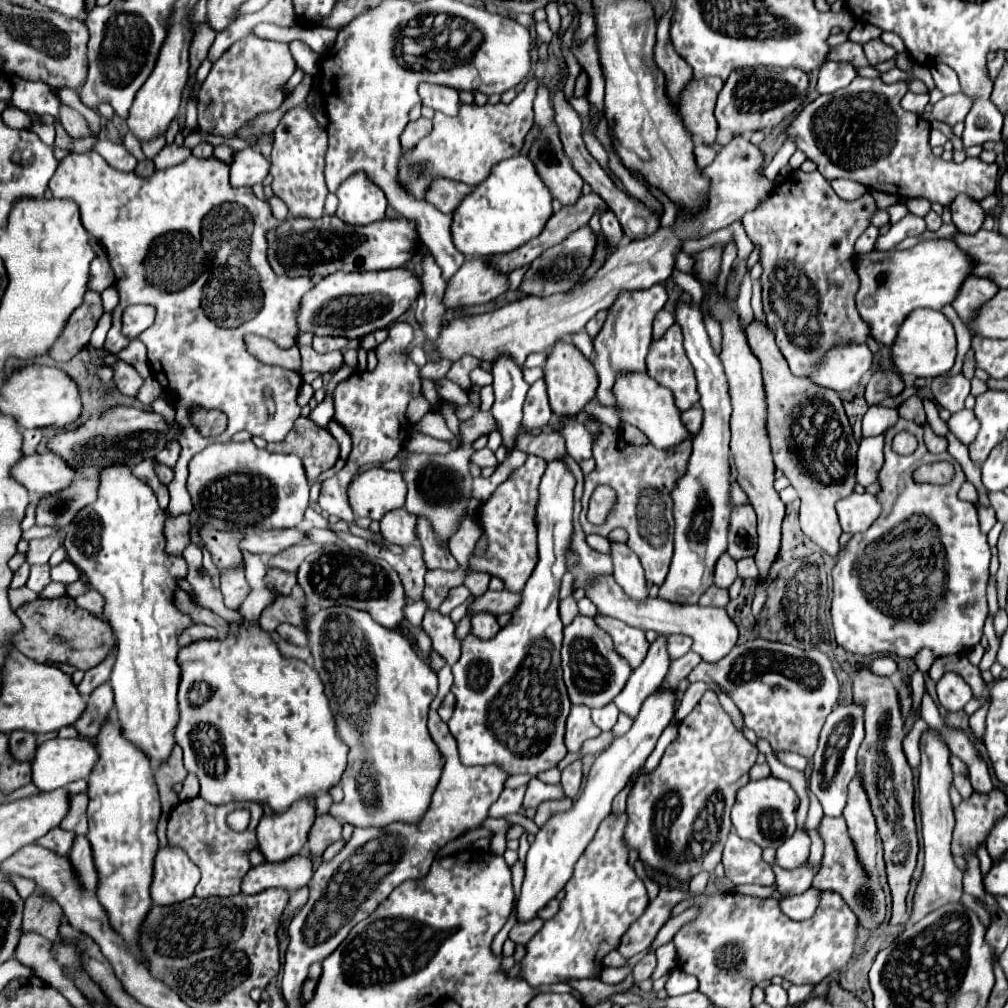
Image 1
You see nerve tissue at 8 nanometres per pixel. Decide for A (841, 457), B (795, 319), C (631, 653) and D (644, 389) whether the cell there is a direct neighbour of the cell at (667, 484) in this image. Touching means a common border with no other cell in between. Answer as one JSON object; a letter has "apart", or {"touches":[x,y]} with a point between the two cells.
{"A":"apart","B":"apart","C":"apart","D":{"touches":[671,447]}}

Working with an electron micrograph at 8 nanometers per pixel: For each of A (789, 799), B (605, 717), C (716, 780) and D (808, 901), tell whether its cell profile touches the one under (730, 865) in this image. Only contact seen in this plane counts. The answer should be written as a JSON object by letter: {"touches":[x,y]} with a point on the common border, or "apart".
{"A":{"touches":[747,840]},"B":"apart","C":{"touches":[724,846]},"D":"apart"}

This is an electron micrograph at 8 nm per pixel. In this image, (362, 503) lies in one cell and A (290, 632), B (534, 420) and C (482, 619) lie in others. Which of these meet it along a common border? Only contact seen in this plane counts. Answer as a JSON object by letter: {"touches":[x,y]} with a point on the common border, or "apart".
{"A":"apart","B":"apart","C":"apart"}

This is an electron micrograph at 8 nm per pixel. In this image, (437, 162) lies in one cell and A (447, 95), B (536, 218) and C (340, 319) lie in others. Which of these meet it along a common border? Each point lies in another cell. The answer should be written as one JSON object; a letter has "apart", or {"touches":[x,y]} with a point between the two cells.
{"A":{"touches":[448,114]},"B":{"touches":[493,166]},"C":"apart"}

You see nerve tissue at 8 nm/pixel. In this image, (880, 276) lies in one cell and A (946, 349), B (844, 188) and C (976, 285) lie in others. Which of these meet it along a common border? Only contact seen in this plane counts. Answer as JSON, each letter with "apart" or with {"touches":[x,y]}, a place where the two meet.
{"A":{"touches":[907,315]},"B":"apart","C":{"touches":[959,289]}}

